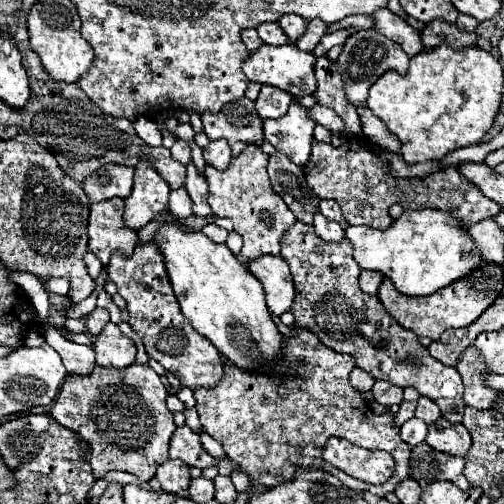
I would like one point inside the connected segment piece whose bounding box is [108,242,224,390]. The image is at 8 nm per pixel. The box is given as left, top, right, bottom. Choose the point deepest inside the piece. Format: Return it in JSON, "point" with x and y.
{"point":[153,311]}

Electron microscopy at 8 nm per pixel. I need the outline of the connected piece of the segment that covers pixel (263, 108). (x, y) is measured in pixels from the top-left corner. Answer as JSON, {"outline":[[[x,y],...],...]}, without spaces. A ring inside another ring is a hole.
{"outline":[[[262,86],[260,96],[256,100],[256,110],[262,120],[280,118],[282,114],[286,114],[290,102],[292,102],[292,96],[286,94],[284,90],[278,90],[274,86]]]}

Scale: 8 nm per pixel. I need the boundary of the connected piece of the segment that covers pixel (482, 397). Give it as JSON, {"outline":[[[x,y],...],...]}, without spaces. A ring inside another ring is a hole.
{"outline":[[[470,346],[470,350],[466,350],[462,354],[462,358],[458,360],[458,364],[454,366],[458,370],[458,374],[462,376],[464,382],[464,402],[470,408],[476,410],[492,410],[498,402],[498,394],[496,390],[492,390],[490,386],[486,386],[486,362],[482,362],[482,358],[478,358],[478,350],[474,350],[474,346]]]}

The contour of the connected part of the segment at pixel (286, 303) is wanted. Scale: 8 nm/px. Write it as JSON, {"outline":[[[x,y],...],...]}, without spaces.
{"outline":[[[282,256],[256,258],[246,266],[264,286],[268,310],[278,316],[290,310],[294,300],[294,284],[292,284],[292,274],[288,270],[288,264],[282,260]]]}

